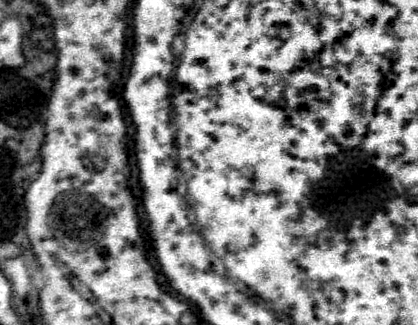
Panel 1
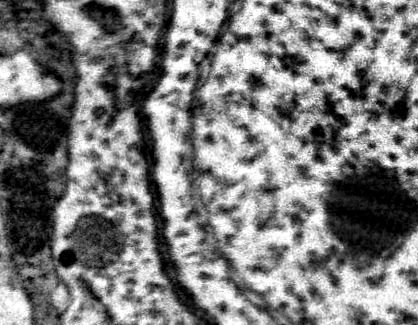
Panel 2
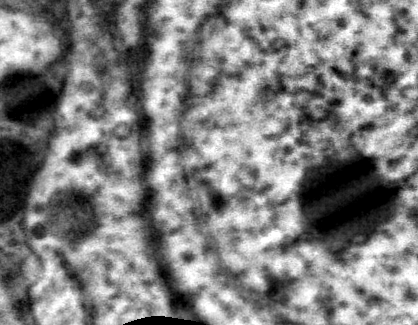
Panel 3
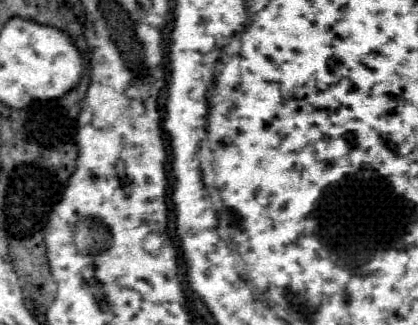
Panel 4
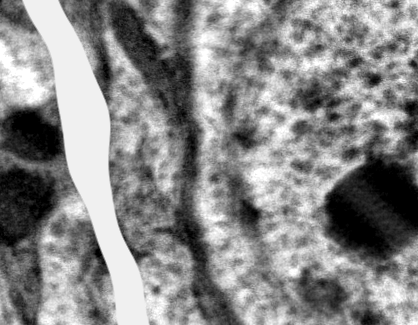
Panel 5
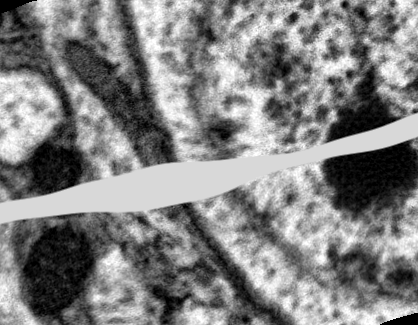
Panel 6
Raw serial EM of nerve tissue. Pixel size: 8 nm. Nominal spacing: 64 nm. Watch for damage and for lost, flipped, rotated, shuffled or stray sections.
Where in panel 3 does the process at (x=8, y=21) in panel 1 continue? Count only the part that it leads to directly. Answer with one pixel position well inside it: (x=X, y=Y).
(x=6, y=42)

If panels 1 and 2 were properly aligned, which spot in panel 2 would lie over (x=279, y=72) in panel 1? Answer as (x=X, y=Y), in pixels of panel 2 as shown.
(x=294, y=96)

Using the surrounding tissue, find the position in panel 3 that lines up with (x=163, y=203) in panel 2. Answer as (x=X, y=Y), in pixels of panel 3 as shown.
(x=147, y=171)

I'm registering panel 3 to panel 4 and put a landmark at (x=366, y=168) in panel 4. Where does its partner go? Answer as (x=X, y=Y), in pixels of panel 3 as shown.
(x=349, y=151)

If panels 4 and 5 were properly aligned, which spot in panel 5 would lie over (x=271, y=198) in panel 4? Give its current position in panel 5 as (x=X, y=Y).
(x=285, y=192)

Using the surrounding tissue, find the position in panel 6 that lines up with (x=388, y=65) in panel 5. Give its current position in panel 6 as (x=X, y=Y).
(x=322, y=12)

